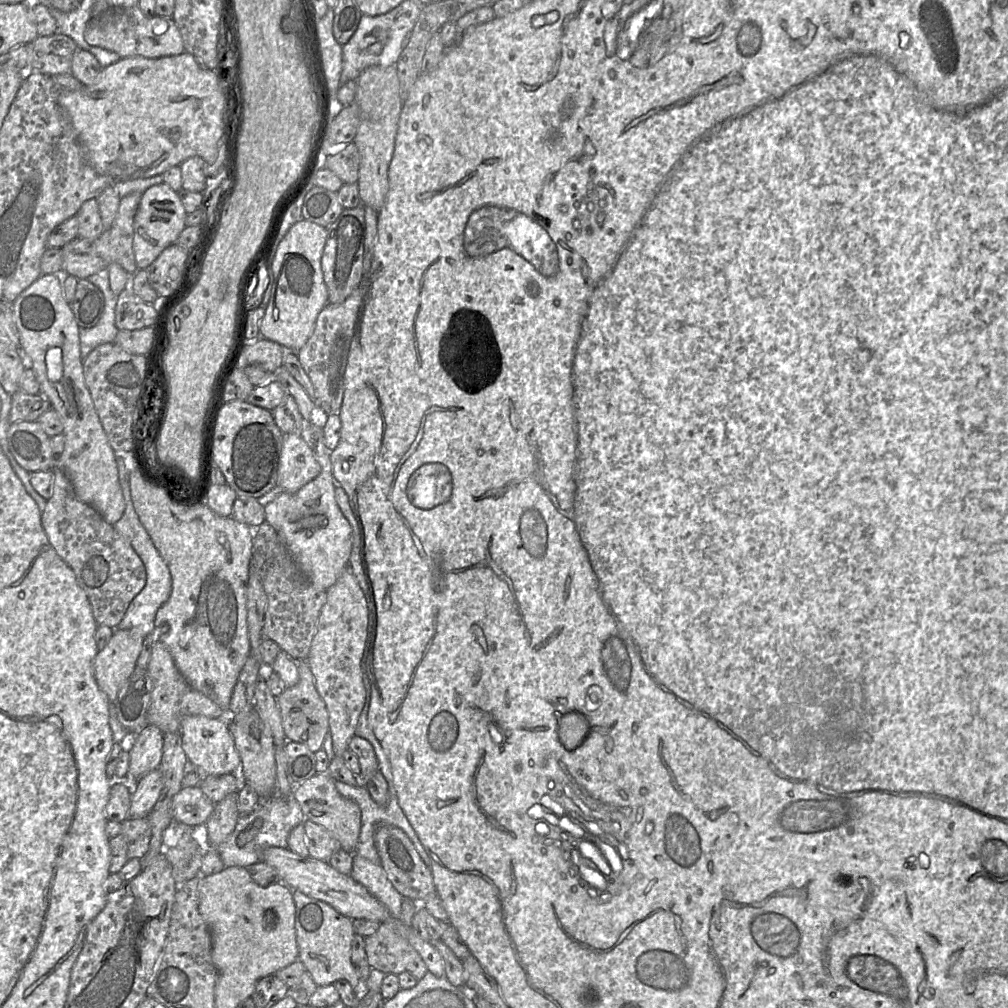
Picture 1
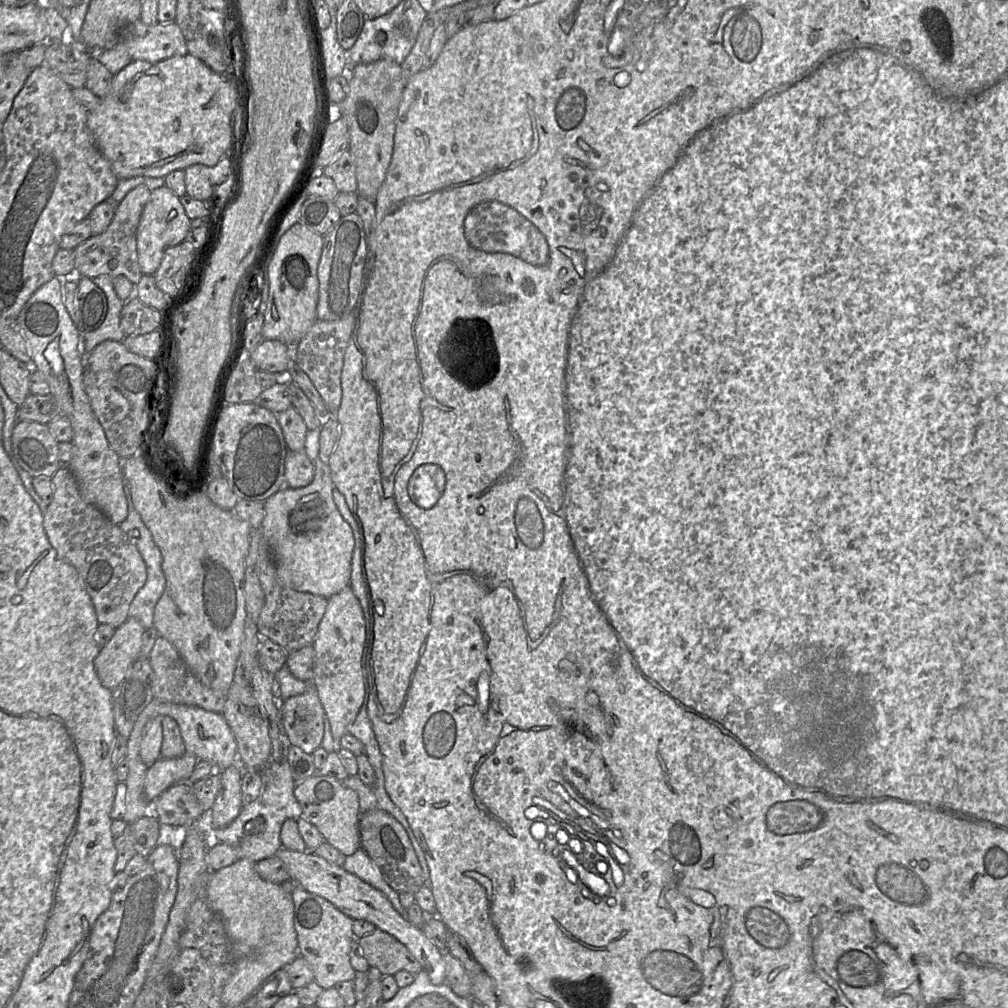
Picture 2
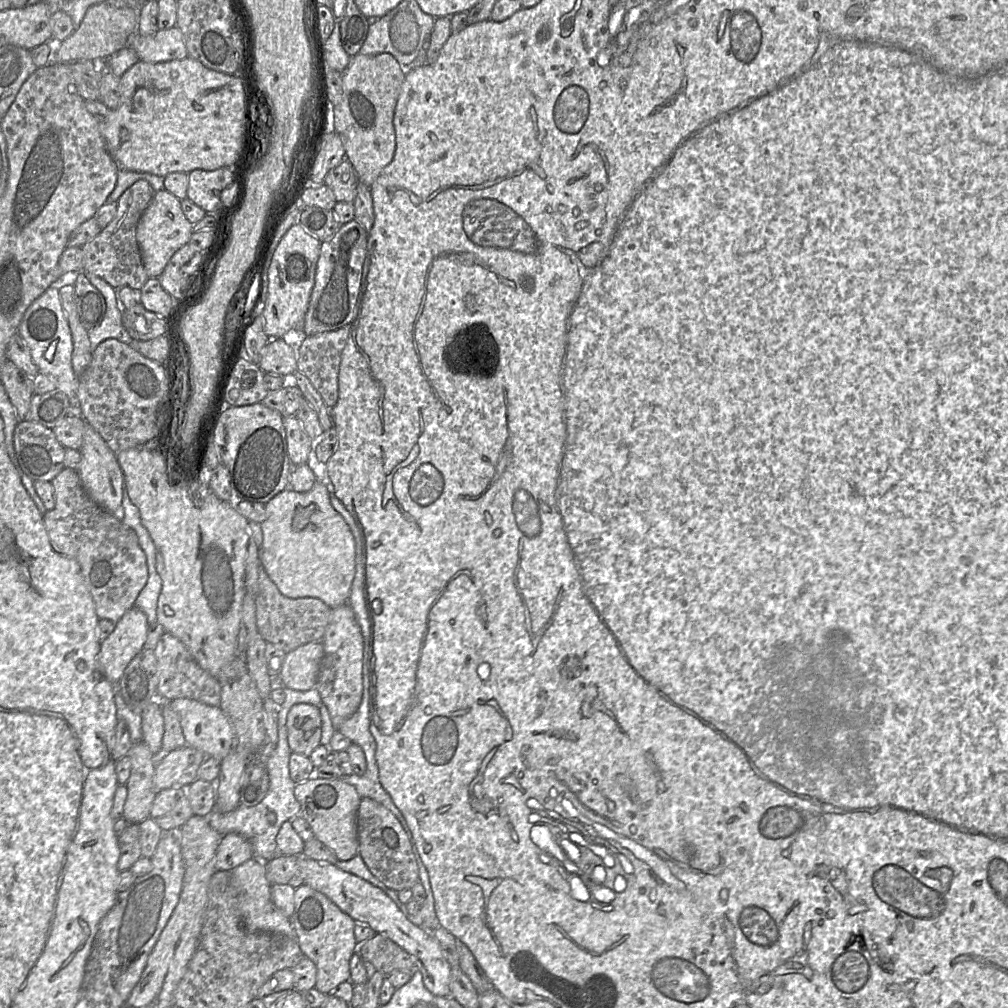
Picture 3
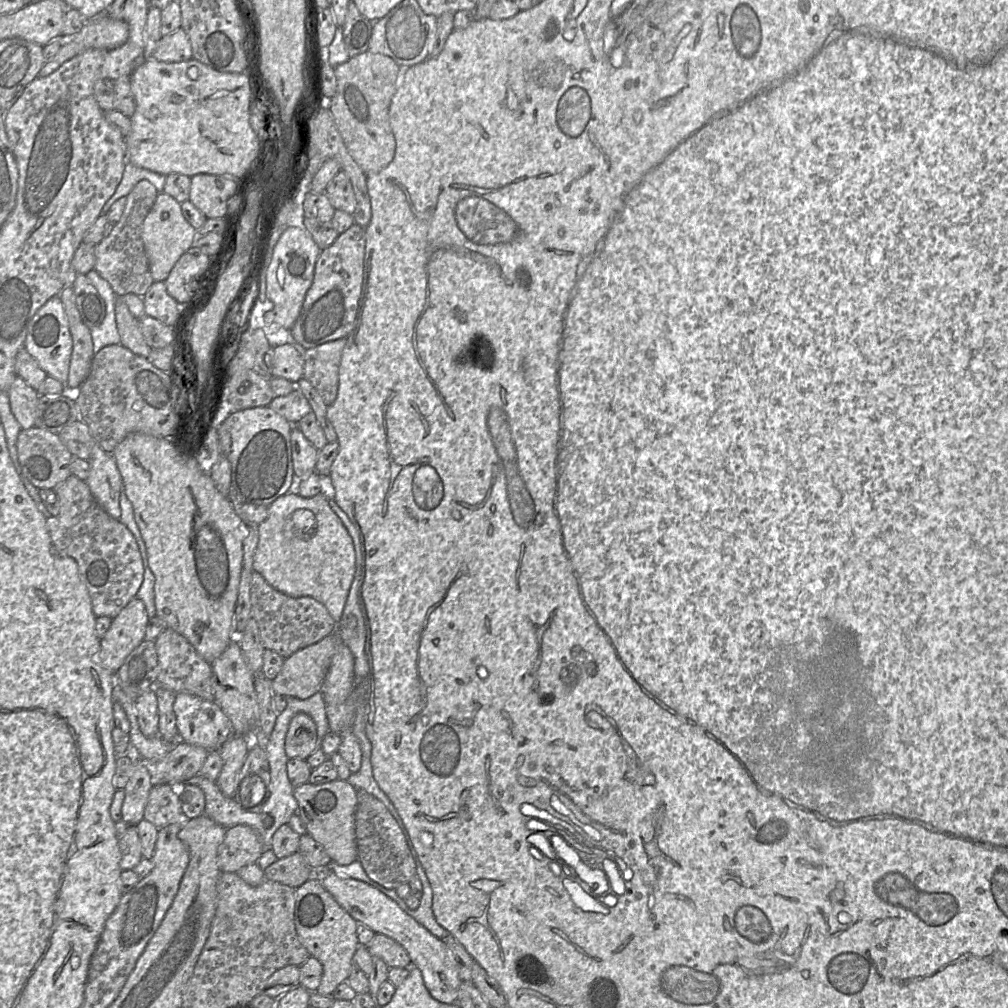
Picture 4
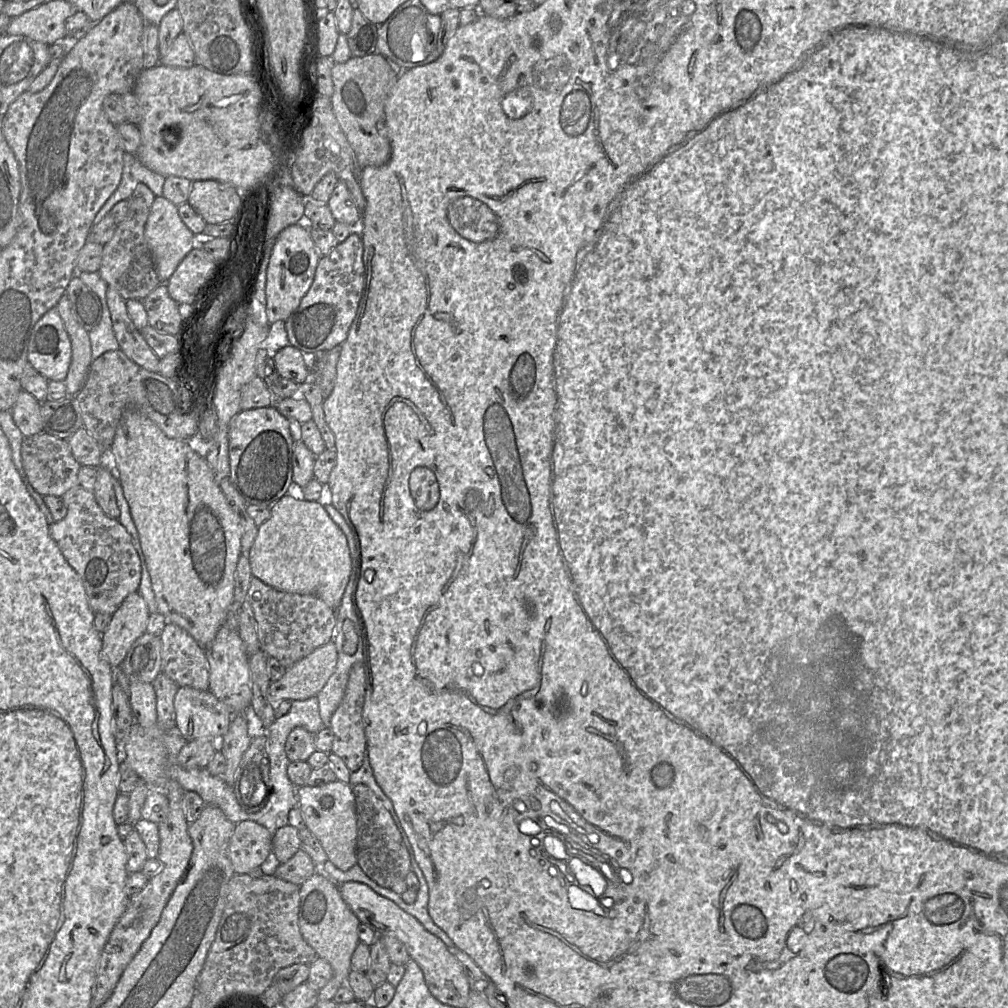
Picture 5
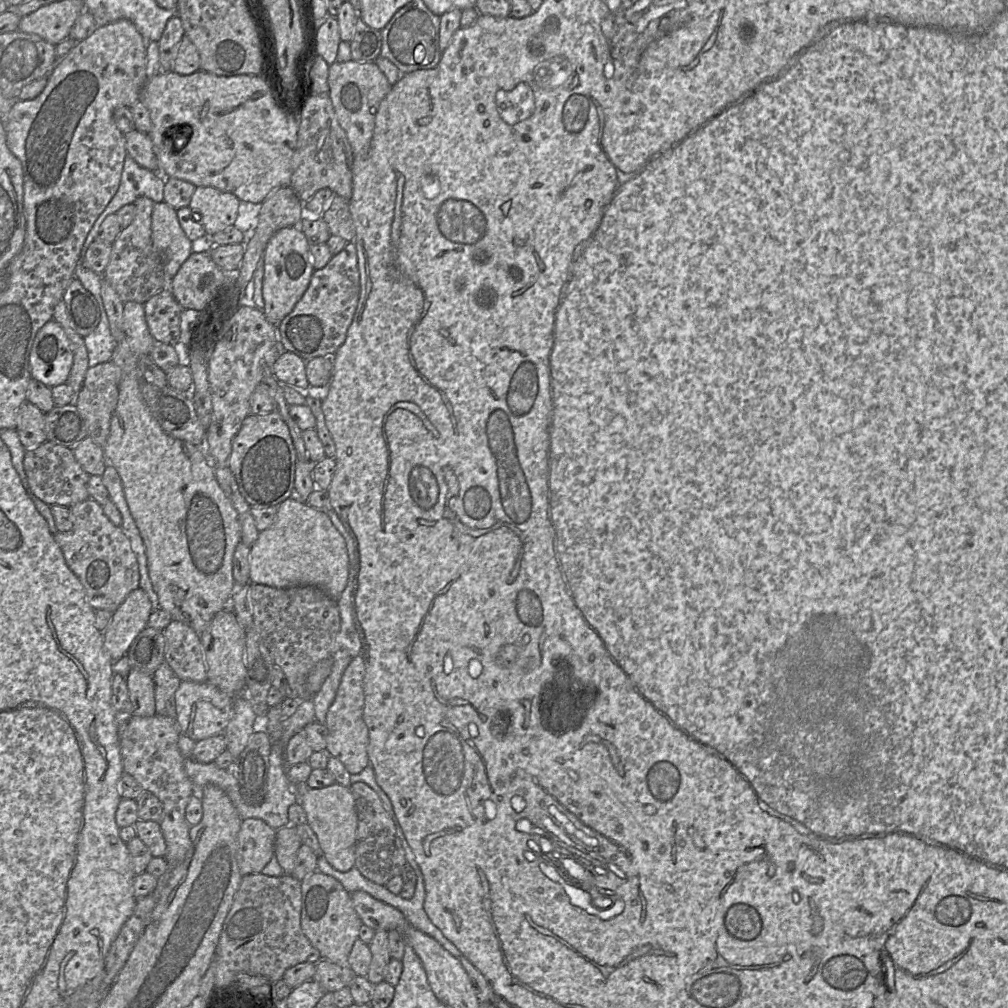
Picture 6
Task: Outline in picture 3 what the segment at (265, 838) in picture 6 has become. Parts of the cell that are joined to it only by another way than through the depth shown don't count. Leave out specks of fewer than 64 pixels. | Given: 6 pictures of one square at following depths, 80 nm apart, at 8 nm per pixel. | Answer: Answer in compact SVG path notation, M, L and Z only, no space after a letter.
M236 833L222 836L217 847L215 868L217 871L231 871L254 857L251 844Z

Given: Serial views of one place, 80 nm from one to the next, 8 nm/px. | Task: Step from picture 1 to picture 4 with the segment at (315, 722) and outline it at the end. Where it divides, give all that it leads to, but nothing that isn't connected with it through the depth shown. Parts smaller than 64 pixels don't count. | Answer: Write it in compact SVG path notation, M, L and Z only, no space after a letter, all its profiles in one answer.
M296 714L290 721L285 739L285 752L290 758L307 760L319 747L317 727L310 716Z

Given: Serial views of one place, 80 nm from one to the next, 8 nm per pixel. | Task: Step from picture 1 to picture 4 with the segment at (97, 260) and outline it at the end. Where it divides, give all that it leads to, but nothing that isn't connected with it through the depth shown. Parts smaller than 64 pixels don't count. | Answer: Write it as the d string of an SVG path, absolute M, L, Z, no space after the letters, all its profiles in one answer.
M148 180L139 181L126 196L126 206L120 220L108 236L95 245L94 270L110 284L117 296L133 293L143 297L154 282L141 233L143 222L157 195L158 191Z

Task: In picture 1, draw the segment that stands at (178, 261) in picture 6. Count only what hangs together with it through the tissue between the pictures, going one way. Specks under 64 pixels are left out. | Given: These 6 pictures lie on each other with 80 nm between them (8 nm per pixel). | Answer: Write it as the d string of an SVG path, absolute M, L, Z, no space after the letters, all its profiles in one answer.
M165 183L149 187L142 194L134 218L133 250L138 269L145 270L164 249L176 242L186 227L186 215L178 193Z

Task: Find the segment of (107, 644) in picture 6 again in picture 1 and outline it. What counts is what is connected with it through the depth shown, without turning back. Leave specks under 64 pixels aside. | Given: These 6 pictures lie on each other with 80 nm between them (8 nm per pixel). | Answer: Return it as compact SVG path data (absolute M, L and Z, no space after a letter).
M114 628L108 644L98 651L93 674L98 687L115 703L118 693L137 666L144 636L138 628Z

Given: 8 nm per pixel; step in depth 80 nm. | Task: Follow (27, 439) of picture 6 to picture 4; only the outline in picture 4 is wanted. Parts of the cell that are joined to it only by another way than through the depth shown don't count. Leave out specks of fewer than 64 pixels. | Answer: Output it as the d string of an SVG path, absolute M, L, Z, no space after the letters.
M19 376L8 390L11 411L21 429L34 427L38 393Z

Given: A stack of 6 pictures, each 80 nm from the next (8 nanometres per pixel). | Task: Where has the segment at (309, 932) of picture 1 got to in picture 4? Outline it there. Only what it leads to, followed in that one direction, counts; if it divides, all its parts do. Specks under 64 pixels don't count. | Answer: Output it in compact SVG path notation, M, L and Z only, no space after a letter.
M310 878L295 890L294 921L298 938L310 955L323 966L323 975L317 993L330 996L342 982L347 981L352 967L353 956L358 948L357 921L345 911L324 888L317 878Z

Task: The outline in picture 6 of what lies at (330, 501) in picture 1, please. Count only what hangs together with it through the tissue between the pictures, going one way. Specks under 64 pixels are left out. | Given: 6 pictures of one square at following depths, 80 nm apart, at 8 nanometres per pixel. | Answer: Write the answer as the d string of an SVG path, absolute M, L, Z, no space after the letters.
M289 497L277 506L273 524L259 532L249 548L248 562L250 584L276 589L315 587L337 603L347 586L351 557L324 510Z

